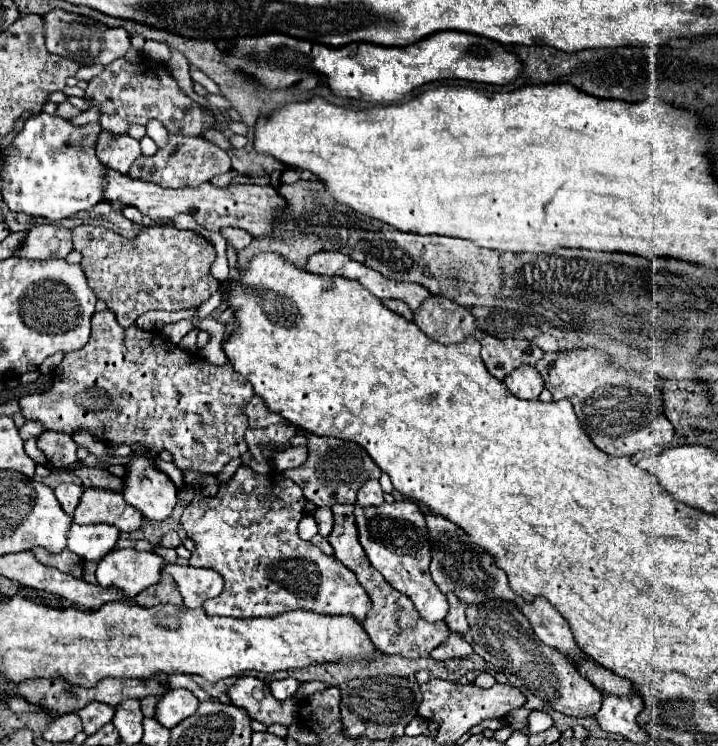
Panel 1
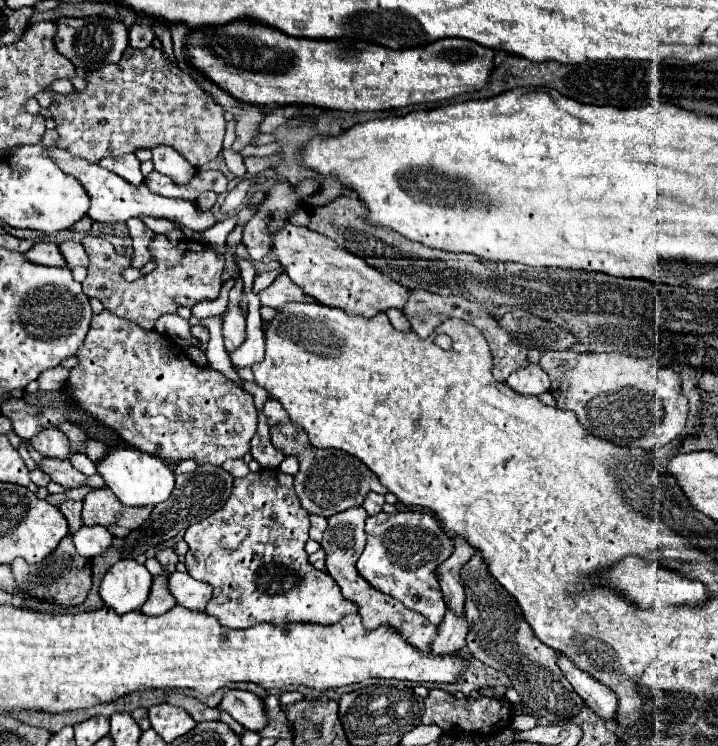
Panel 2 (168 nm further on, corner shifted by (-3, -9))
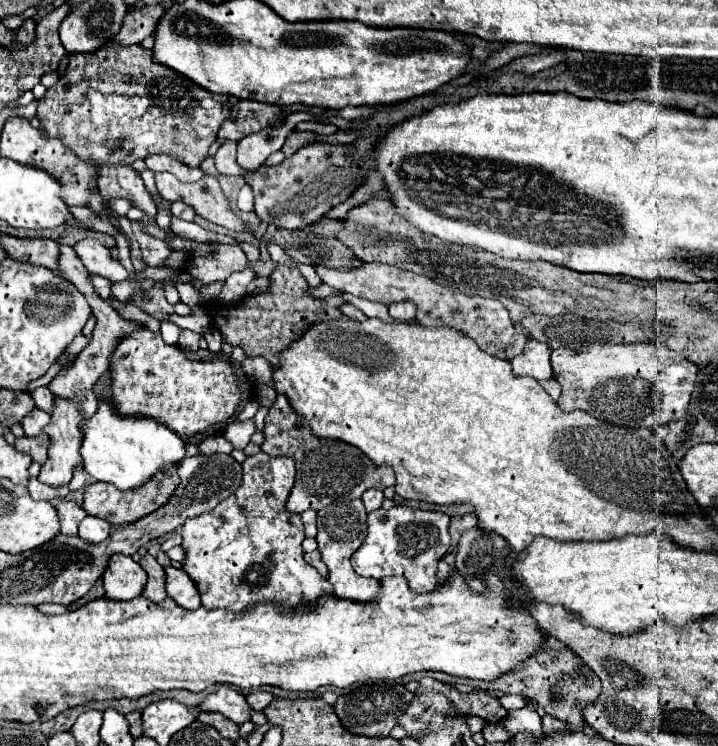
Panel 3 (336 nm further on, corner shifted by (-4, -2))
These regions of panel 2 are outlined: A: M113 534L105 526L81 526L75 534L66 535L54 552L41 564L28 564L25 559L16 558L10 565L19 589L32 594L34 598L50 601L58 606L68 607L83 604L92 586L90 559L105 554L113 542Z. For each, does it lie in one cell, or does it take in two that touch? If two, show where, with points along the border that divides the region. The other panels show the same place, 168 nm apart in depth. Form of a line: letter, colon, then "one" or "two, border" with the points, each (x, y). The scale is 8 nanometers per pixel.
A: two, border (72, 535), (71, 541), (75, 550), (89, 559)

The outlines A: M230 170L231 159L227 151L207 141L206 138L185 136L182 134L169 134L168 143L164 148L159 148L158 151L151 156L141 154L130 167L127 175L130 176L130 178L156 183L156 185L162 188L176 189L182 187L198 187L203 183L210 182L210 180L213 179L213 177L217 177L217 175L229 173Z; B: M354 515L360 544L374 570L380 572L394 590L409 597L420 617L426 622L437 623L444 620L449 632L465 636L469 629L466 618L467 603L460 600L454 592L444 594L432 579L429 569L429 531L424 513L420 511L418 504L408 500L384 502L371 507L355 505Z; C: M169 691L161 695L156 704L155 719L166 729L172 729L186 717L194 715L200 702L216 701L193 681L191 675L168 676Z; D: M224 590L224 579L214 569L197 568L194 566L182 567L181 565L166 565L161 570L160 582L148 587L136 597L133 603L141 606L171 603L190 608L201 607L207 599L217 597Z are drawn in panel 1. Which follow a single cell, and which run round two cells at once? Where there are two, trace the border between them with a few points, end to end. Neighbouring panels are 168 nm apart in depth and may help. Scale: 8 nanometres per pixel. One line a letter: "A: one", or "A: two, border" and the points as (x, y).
A: one
B: two, border (446, 594), (448, 609), (444, 619)
C: two, border (169, 688), (185, 688), (201, 701)
D: two, border (162, 570), (175, 583), (182, 597), (183, 605)

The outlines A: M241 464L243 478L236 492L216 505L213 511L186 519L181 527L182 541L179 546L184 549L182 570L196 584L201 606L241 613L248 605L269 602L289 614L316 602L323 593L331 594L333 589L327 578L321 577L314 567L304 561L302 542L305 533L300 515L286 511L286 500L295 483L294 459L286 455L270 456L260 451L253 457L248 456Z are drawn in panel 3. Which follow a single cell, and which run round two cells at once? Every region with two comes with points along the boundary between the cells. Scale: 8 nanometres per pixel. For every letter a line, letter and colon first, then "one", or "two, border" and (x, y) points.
A: one

